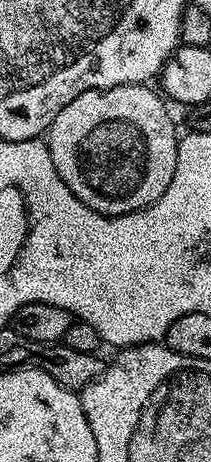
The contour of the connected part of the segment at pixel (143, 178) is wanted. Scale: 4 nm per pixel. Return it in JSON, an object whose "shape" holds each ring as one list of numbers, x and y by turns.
{"shape":[[146,84,88,90,72,98,72,102,68,102,50,123,48,143,52,162,68,190,92,210,103,212,105,216,138,212,168,190,168,182,172,182,172,174,176,174,180,132,174,129,174,120,166,109,167,101,155,92]]}

